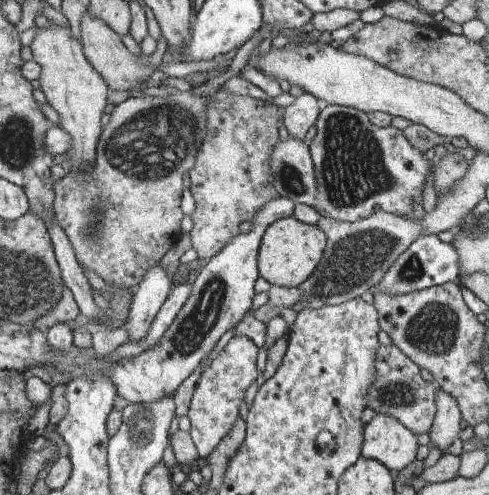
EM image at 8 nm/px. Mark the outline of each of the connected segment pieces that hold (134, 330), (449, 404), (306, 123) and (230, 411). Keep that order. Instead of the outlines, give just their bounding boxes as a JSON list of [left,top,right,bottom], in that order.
[[123,263,173,342],[428,388,460,453],[285,93,321,140],[187,336,258,460]]

